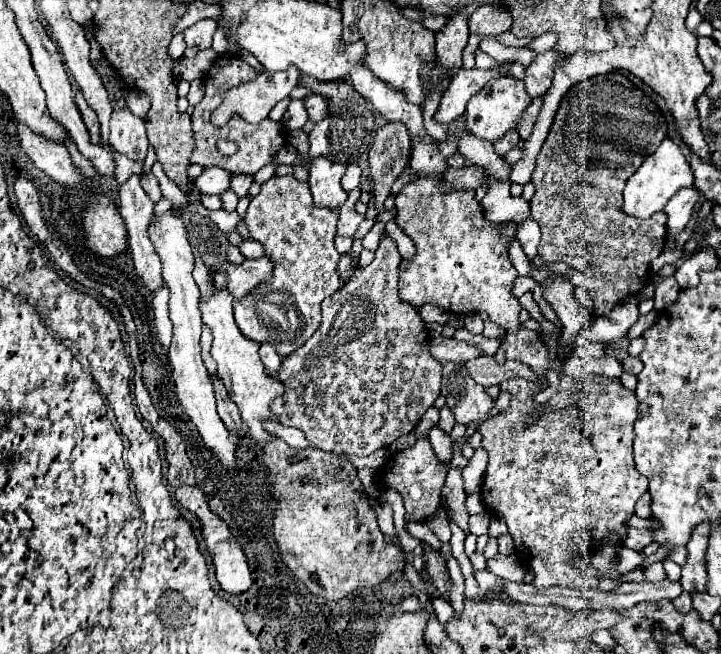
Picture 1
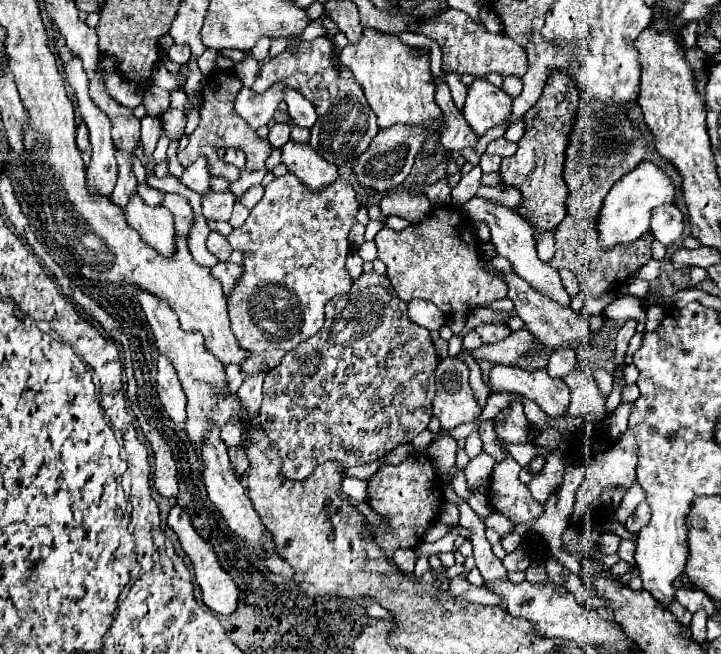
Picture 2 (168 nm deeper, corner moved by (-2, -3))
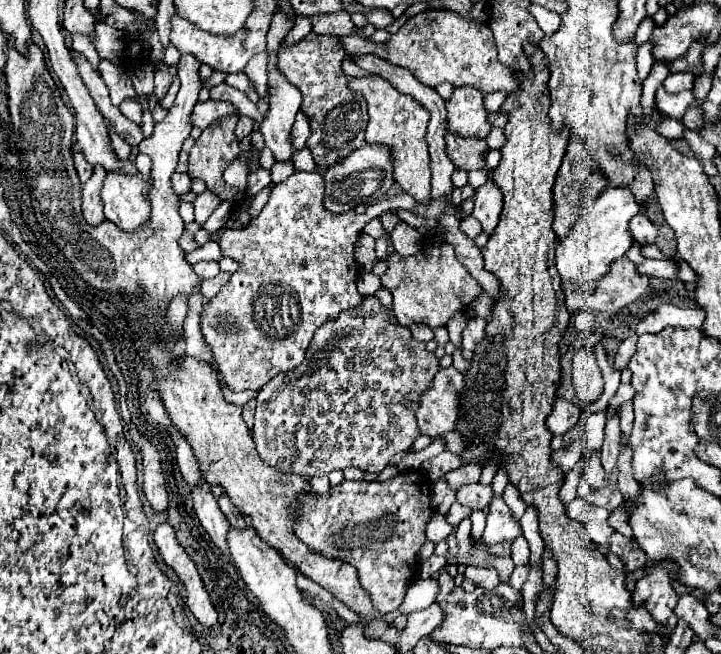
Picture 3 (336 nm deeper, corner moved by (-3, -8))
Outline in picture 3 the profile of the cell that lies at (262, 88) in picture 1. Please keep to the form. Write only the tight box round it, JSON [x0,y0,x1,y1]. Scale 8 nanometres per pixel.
[235,115,253,139]

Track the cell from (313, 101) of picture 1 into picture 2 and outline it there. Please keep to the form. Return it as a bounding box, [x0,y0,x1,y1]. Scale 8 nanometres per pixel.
[284,86,316,128]

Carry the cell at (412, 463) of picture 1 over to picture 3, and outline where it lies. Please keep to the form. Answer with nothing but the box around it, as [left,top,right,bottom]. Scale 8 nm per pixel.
[295,471,435,613]

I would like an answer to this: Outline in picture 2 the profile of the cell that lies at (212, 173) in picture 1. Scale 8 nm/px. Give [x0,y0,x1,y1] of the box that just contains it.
[180,158,210,194]

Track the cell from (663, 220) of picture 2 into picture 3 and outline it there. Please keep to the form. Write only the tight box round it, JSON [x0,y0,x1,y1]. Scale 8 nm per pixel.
[629,213,659,245]

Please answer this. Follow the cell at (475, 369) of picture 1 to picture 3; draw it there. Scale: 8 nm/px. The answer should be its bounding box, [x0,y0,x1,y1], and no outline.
[547,397,581,435]

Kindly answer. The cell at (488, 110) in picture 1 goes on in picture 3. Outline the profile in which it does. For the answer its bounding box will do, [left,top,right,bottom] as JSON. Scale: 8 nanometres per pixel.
[447,87,491,137]

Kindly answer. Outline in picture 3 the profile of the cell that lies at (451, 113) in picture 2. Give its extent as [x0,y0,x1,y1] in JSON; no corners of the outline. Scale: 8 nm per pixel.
[313,11,359,35]

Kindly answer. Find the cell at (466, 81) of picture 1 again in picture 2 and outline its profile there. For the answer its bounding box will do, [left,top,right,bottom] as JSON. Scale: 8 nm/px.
[352,124,426,192]

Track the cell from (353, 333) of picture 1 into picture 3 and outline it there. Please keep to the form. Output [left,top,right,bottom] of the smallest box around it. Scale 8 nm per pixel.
[253,295,439,477]

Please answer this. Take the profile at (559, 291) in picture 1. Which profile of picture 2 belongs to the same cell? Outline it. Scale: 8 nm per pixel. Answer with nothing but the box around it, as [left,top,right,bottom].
[462,198,570,306]

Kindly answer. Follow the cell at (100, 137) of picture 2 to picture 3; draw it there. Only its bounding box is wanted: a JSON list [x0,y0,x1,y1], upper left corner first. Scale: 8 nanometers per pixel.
[83,165,107,225]

